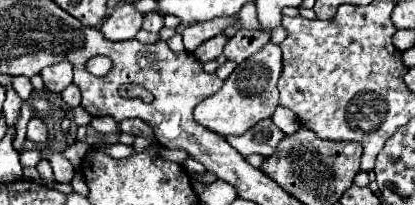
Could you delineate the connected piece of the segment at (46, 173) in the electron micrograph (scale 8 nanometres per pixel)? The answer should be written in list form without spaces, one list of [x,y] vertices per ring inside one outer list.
[[[42,160],[36,168],[38,168],[38,172],[40,172],[42,184],[48,186],[48,188],[54,188],[54,186],[56,186],[56,180],[54,180],[54,174],[52,174],[52,168],[50,168],[50,162],[48,162],[48,160]]]

